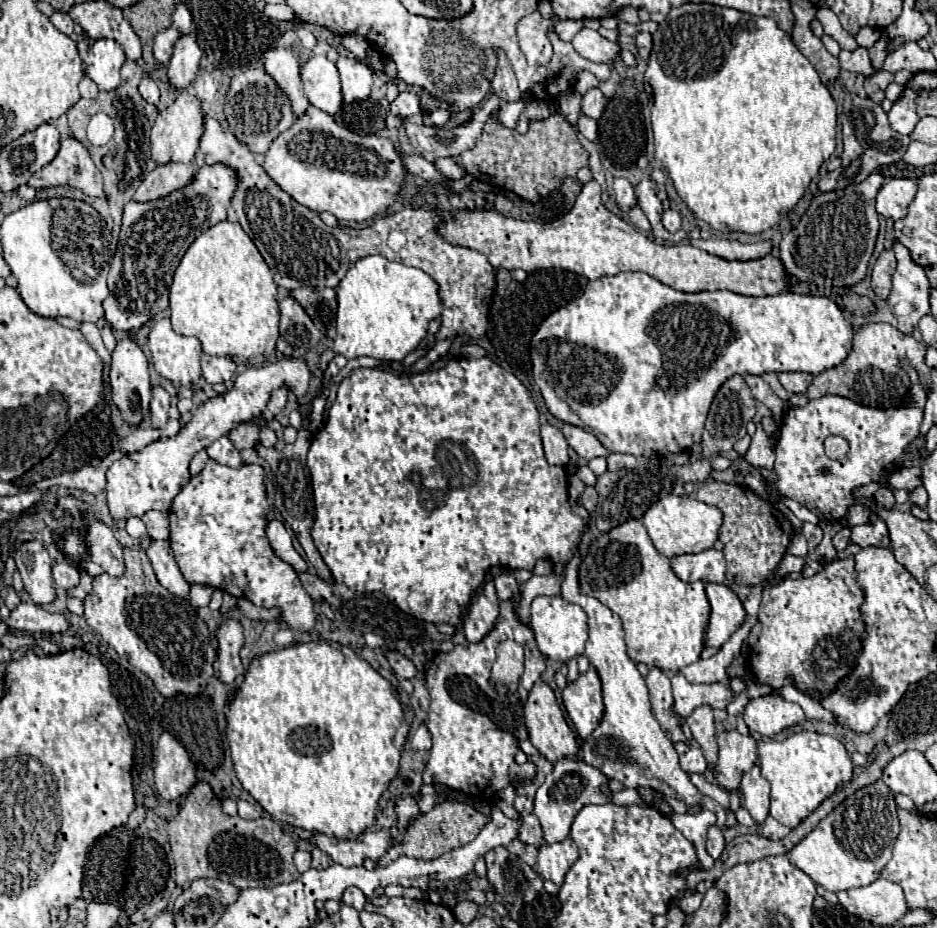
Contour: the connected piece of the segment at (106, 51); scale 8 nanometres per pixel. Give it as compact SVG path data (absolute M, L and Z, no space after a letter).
M97 39L89 47L85 59L85 75L91 77L99 89L113 91L121 83L119 71L125 63L123 47L115 39Z

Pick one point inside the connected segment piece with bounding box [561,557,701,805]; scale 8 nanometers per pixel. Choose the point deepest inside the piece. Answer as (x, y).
(628, 745)

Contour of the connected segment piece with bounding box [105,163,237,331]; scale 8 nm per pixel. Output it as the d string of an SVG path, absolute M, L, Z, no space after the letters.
M217 163L199 169L189 187L175 191L165 199L149 203L129 201L125 205L119 245L107 277L111 295L105 299L105 321L111 329L135 331L167 309L169 285L181 257L205 229L227 217L229 199L233 197L235 187L235 171Z

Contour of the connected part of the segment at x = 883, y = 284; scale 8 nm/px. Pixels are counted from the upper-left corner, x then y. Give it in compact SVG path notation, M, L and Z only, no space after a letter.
M883 251L877 259L871 273L871 289L879 299L887 299L891 291L891 273L895 271L895 255L893 251Z

